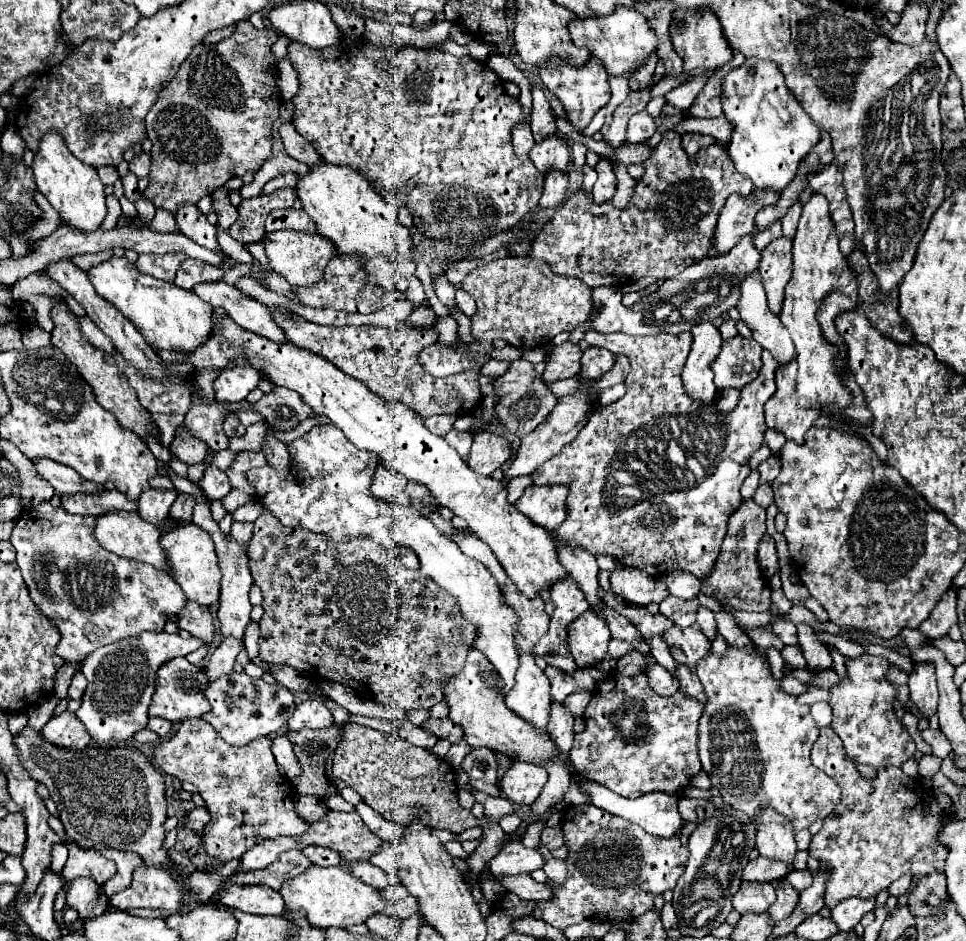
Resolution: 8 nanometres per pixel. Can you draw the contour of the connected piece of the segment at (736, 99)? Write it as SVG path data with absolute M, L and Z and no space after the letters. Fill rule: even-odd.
M747 59L723 79L723 113L735 125L727 153L735 169L753 181L757 189L783 191L795 177L801 159L819 143L819 129L799 107L799 101L783 83L775 63Z

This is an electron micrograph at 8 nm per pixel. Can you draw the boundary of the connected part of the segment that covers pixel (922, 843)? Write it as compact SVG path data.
M821 727L819 739L811 749L811 763L829 773L841 787L841 803L837 811L823 821L823 827L813 835L807 853L827 867L825 907L833 909L847 897L869 899L885 891L891 881L905 873L917 877L909 891L909 911L913 917L943 915L943 901L947 899L943 865L949 849L939 843L939 831L945 825L941 815L925 813L931 797L921 779L907 777L901 767L883 767L877 779L865 779L845 759L841 739L831 727Z

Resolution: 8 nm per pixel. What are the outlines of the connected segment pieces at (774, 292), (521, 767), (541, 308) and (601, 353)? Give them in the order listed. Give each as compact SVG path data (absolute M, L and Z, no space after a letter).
M779 237L773 239L765 249L759 261L757 273L761 275L761 283L767 291L767 301L771 313L781 313L783 305L783 289L791 279L791 239Z
M533 763L513 765L501 779L501 789L507 799L517 805L531 805L547 781L547 771Z
M507 257L477 267L475 273L463 281L463 289L477 303L477 313L471 317L471 337L475 341L463 343L459 339L453 345L433 343L425 347L419 353L419 363L433 377L449 377L475 365L483 367L491 359L495 339L505 339L517 349L543 347L551 343L557 333L583 325L593 307L591 287L577 277L559 277L549 271L547 263L531 257Z
M587 347L581 357L581 377L597 379L613 367L616 356L607 349Z

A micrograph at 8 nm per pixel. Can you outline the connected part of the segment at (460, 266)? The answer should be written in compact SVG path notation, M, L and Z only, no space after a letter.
M457 261L455 265L451 265L451 267L445 271L445 275L447 275L447 279L455 285L455 283L461 283L473 269L475 269L475 263L471 263L471 261Z

